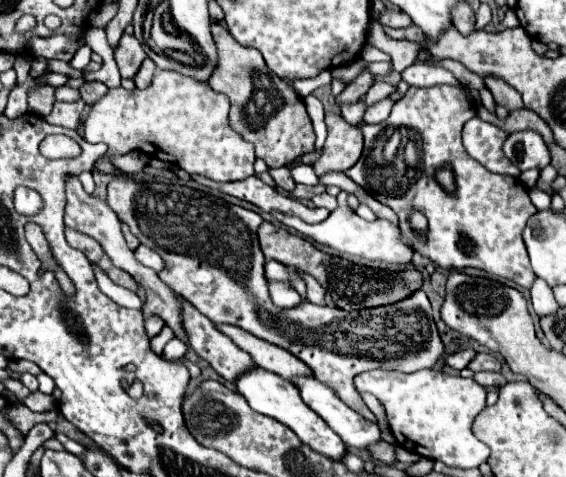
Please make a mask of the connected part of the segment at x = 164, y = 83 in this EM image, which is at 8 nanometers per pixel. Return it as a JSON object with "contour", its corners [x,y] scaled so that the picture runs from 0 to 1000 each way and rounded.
{"contour":[[[276,147],[269,176],[254,189],[247,184],[219,189],[216,180],[194,184],[170,218],[163,218],[155,243],[145,252],[145,264],[148,264],[148,289],[155,298],[184,298],[194,310],[194,319],[184,331],[177,331],[177,356],[184,361],[194,361],[201,352],[191,340],[191,327],[247,314],[265,331],[314,344],[332,365],[357,365],[385,382],[417,382],[449,365],[452,327],[449,310],[435,294],[424,294],[417,277],[410,277],[403,260],[403,226],[406,226],[403,205],[396,197],[375,193],[367,172],[353,172],[346,164],[325,159],[307,147]]]}

